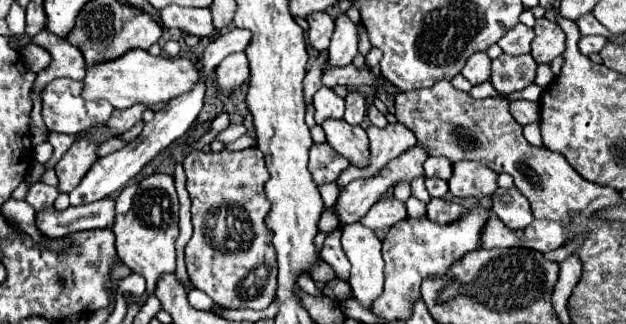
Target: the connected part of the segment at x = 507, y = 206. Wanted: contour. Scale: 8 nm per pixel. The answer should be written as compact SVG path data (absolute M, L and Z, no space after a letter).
M497 189L491 195L493 213L511 229L523 229L533 221L529 201L515 189Z

